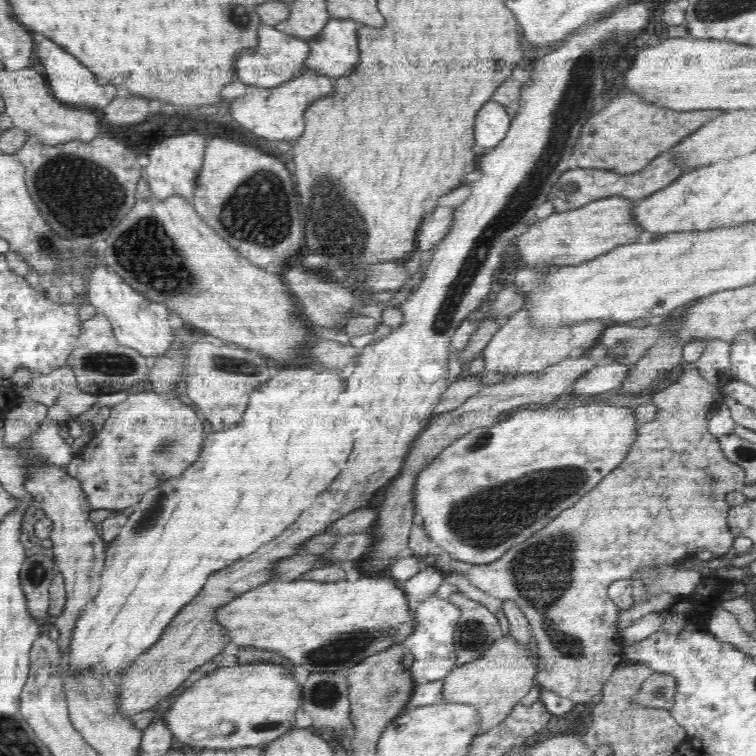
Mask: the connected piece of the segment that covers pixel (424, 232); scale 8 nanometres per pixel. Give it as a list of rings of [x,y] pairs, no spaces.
[[[450,205],[446,208],[436,208],[430,216],[421,220],[417,230],[416,250],[430,251],[434,245],[439,244],[451,227],[454,209],[457,209],[457,206],[456,208],[450,208]]]

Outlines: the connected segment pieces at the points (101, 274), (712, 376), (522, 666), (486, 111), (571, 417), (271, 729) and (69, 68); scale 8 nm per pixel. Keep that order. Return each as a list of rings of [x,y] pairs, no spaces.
[[[94,261],[87,273],[85,273],[85,284],[88,287],[86,292],[91,304],[97,308],[98,313],[104,314],[113,328],[117,341],[124,346],[136,349],[142,356],[152,359],[163,355],[175,340],[170,322],[168,322],[168,308],[146,300],[138,290],[122,282],[118,274],[110,272],[108,267]]]
[[[724,339],[706,341],[702,356],[693,365],[712,386],[724,387],[732,380],[730,346]]]
[[[511,636],[498,638],[487,652],[473,662],[458,665],[442,681],[443,702],[471,704],[478,711],[480,724],[477,734],[494,728],[504,720],[522,698],[531,699],[536,691],[538,651],[534,642],[520,646]]]
[[[492,100],[486,102],[474,121],[475,144],[485,150],[494,148],[506,136],[511,122],[506,108]]]
[[[572,400],[572,404],[564,402],[564,404],[556,406],[556,408],[558,410],[552,410],[552,408],[550,410],[521,409],[512,413],[508,419],[497,422],[494,426],[471,430],[469,433],[458,438],[458,440],[452,441],[449,447],[438,453],[438,456],[418,473],[415,485],[413,486],[415,514],[418,518],[422,518],[426,535],[435,542],[441,553],[450,559],[478,566],[492,564],[492,562],[500,560],[510,548],[526,542],[532,534],[536,534],[544,526],[548,526],[560,512],[564,512],[566,508],[574,506],[586,492],[590,492],[600,482],[600,478],[604,478],[606,474],[610,474],[618,466],[618,462],[624,460],[630,444],[636,440],[638,424],[633,413],[633,408],[619,405],[604,405],[601,403],[582,405],[576,400]]]
[[[248,664],[233,668],[217,668],[184,690],[163,714],[163,721],[174,737],[185,748],[235,749],[238,746],[265,746],[295,726],[295,712],[301,701],[301,687],[296,683],[291,668],[276,664]]]
[[[34,32],[36,44],[38,44],[38,57],[44,68],[46,69],[46,79],[50,83],[50,90],[57,101],[76,108],[102,109],[110,105],[112,100],[115,100],[116,88],[112,84],[100,84],[96,82],[94,74],[90,70],[86,70],[76,58],[72,58],[66,50],[62,50],[62,46],[56,46],[52,40],[48,40],[44,34]]]

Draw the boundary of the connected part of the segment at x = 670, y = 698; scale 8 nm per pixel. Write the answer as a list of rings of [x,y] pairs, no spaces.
[[[652,673],[642,684],[640,692],[631,701],[633,706],[641,708],[662,708],[670,710],[674,706],[676,678],[672,675]]]

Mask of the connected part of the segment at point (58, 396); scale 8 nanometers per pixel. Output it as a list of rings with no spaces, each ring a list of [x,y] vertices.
[[[62,365],[52,370],[52,372],[40,373],[32,372],[30,384],[26,384],[24,390],[16,390],[19,402],[36,401],[48,407],[47,417],[61,422],[70,417],[82,418],[82,414],[88,410],[97,399],[97,394],[92,394],[80,390],[75,379],[75,374],[69,365]]]

